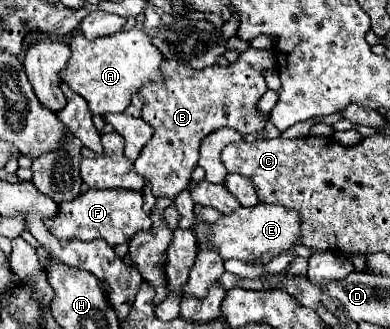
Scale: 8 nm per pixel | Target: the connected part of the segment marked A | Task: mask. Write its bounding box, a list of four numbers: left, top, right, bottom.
[62,28,162,114]

